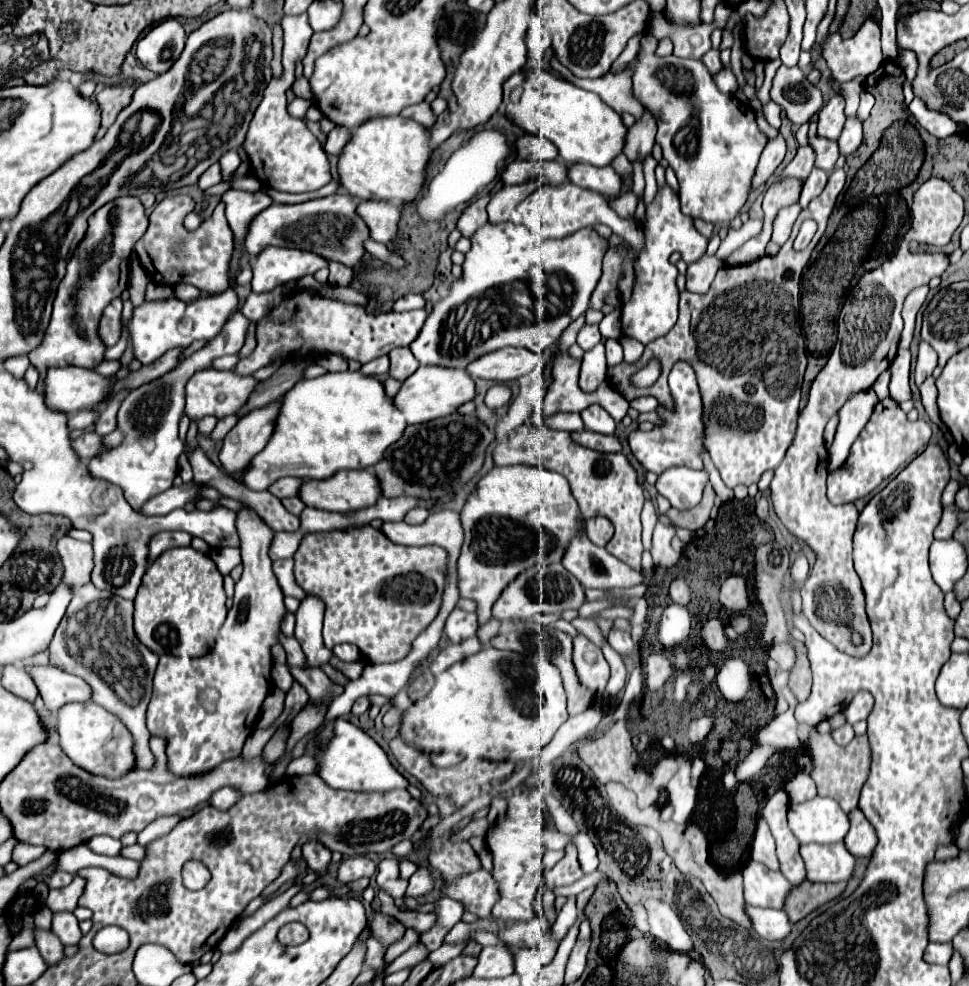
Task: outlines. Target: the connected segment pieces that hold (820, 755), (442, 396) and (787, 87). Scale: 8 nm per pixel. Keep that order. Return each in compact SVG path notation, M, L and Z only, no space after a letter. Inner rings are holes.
M804 723L798 725L798 737L806 745L806 749L814 761L814 771L810 775L818 785L818 795L836 799L844 813L856 809L858 807L858 795L860 795L860 789L868 777L868 767L870 767L868 737L866 735L854 737L846 747L840 747L832 741L830 735L820 735L816 731L816 727L804 725Z
M420 365L400 387L400 391L394 397L396 409L404 413L404 419L408 425L426 423L432 419L440 419L444 415L454 413L462 403L472 401L476 395L474 381L468 375L466 369L448 369L448 367L436 367L436 365Z
M782 65L774 77L770 97L786 111L786 117L796 125L806 123L804 121L804 95L812 103L812 97L816 95L816 85L806 79L802 69L798 67L788 69Z

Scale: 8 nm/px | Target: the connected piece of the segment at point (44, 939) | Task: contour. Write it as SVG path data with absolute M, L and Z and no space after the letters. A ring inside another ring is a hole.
M34 927L34 945L48 965L56 965L60 959L64 959L64 953L62 953L64 945L52 931Z

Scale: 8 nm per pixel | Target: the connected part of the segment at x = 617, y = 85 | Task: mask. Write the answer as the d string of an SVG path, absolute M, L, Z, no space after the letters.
M556 57L550 59L550 67L554 71L558 71L572 85L596 93L616 113L620 113L620 107L622 107L622 111L632 113L634 117L640 117L640 113L644 111L644 107L632 95L632 75L630 75L630 69L624 71L624 73L620 73L620 75L608 73L608 75L604 75L600 79L580 79L576 75L572 75L564 65L560 65Z

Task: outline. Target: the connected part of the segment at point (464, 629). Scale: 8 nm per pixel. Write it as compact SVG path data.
M456 607L450 617L446 619L446 627L444 633L452 643L460 643L468 637L474 637L478 629L478 619L476 613L466 613L460 607Z

